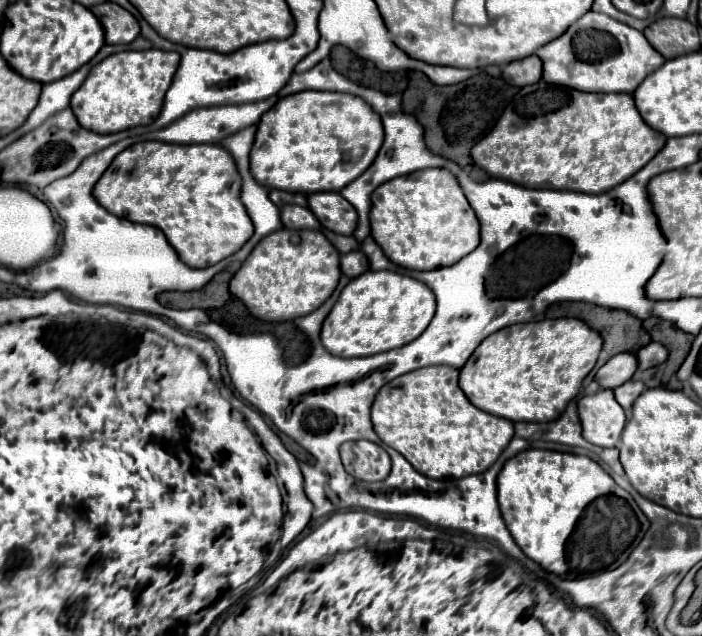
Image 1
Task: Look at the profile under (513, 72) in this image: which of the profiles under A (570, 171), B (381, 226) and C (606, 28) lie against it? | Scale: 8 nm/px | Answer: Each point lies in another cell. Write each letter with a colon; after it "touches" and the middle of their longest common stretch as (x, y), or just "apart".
A: touches (532, 83)
B: apart
C: touches (542, 64)

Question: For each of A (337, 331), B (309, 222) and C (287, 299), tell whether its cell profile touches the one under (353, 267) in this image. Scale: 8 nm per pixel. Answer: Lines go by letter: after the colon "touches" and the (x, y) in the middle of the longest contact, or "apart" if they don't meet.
A: touches (360, 274)
B: apart
C: touches (339, 265)

